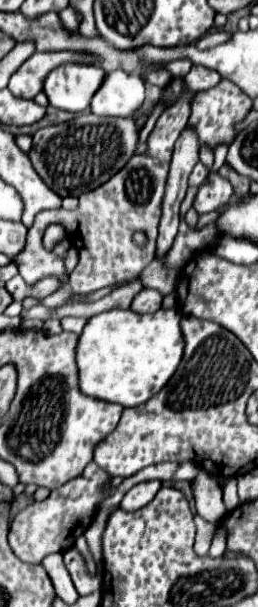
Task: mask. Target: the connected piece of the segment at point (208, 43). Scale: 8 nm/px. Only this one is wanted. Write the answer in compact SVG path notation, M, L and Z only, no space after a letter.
M210 31L210 33L206 33L200 41L196 41L196 47L198 47L198 49L208 49L208 47L216 47L216 45L220 45L220 43L224 43L224 41L228 41L228 39L230 39L230 33Z

